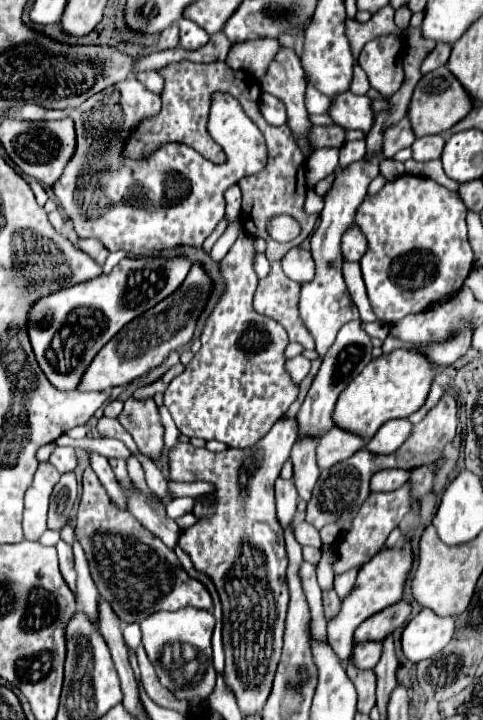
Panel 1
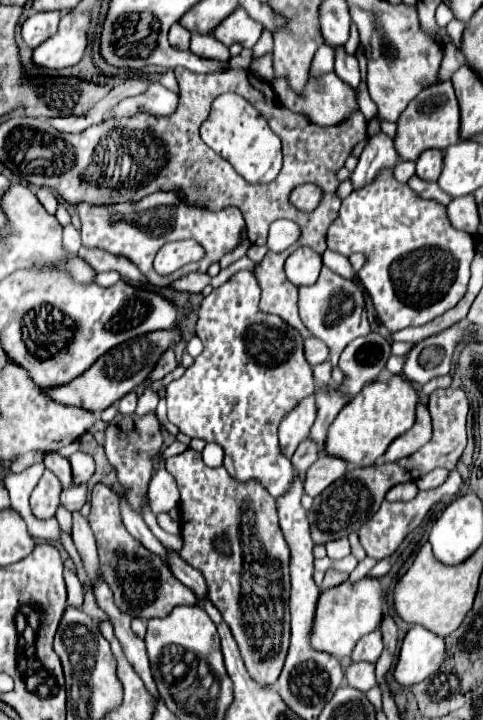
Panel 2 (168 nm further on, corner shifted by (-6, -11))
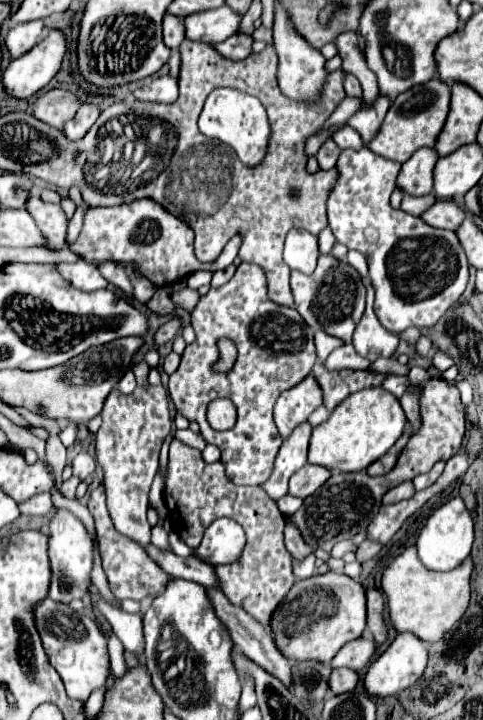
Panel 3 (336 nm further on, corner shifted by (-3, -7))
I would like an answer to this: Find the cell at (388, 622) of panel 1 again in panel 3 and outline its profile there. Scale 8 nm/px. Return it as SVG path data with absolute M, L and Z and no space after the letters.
M364 635L352 643L346 643L338 653L336 657L332 659L332 667L338 669L338 667L346 667L346 669L352 669L356 673L360 673L370 657L374 655L374 649L376 649L376 643L370 635Z

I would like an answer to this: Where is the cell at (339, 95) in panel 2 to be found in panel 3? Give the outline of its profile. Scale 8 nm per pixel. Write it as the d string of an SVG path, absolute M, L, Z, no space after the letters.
M274 1L274 49L278 53L278 83L284 95L296 101L316 101L320 97L320 89L324 85L324 79L328 77L328 71L324 69L324 55L320 49L312 47L294 27L292 21L288 19L288 11L284 5Z

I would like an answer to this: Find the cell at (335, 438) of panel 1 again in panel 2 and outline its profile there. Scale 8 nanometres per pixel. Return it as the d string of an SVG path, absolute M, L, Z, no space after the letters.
M319 455L319 459L307 471L305 491L311 497L317 497L335 479L343 477L345 471L347 471L347 461L343 461L343 459L335 457L335 455Z

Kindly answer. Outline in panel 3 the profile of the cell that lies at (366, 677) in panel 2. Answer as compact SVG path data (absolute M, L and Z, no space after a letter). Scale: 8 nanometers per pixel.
M332 669L330 677L328 677L328 687L334 695L354 691L356 683L358 683L358 675L354 671L348 671L348 669Z

